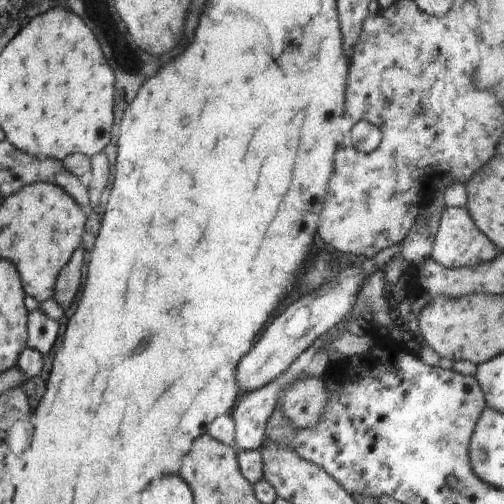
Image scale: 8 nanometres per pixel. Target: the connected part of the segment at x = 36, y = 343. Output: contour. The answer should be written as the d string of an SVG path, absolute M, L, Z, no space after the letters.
M41 308L31 312L30 339L27 346L38 349L45 356L50 356L60 338L60 322L44 314Z

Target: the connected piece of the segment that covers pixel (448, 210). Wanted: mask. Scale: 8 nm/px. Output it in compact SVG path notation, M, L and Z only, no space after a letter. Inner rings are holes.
M446 207L438 222L438 232L435 235L434 250L431 258L446 268L477 267L480 263L487 263L498 256L499 250L480 230L471 213L466 208Z

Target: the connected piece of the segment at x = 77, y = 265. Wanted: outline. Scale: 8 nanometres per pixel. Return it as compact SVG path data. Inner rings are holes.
M80 247L72 257L69 265L63 270L57 282L56 300L63 308L64 313L68 312L74 304L76 298L82 290L82 280L84 280L84 264L86 264L86 248Z

